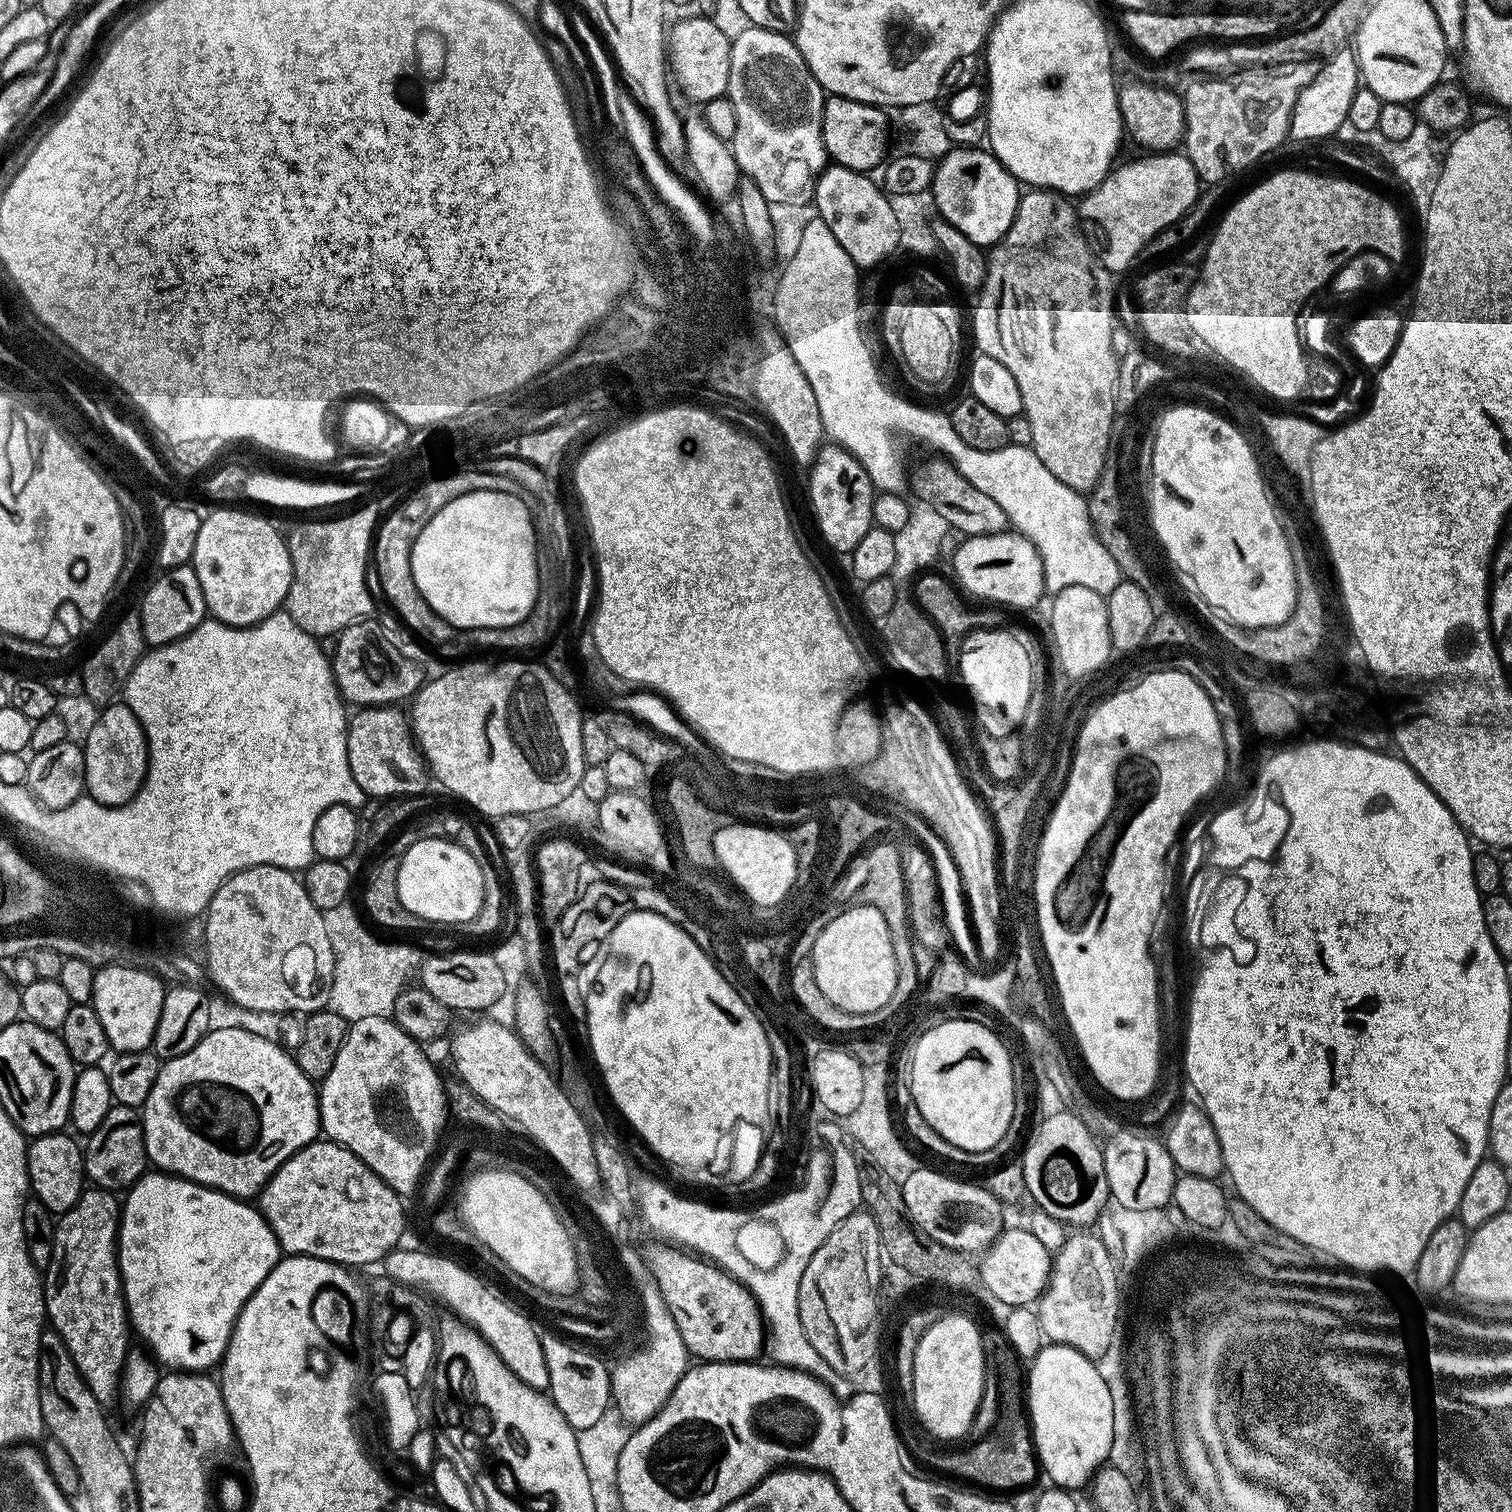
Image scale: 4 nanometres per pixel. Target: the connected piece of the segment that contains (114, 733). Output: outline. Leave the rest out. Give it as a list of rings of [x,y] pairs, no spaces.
[[[112,702],[99,713],[88,737],[82,743],[85,756],[84,786],[87,795],[94,797],[98,802],[106,806],[118,806],[128,804],[138,794],[142,782],[146,778],[148,769],[148,743],[144,737],[142,726],[138,718],[129,710],[123,702]]]

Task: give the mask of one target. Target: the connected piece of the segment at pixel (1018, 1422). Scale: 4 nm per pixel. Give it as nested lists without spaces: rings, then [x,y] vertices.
[[[996,1330],[989,1336],[987,1333],[984,1355],[991,1379],[992,1376],[996,1379],[996,1388],[1000,1391],[1000,1413],[997,1414],[992,1429],[977,1444],[960,1448],[957,1452],[943,1452],[939,1443],[928,1442],[932,1444],[924,1444],[920,1448],[920,1460],[940,1472],[945,1472],[948,1475],[945,1477],[955,1478],[965,1485],[1008,1494],[1011,1488],[1026,1487],[1035,1478],[1036,1472],[1038,1476],[1036,1446],[1032,1439],[1030,1417],[1026,1411],[1026,1372],[1023,1367],[1020,1369],[1021,1357],[1017,1356],[1003,1331]]]

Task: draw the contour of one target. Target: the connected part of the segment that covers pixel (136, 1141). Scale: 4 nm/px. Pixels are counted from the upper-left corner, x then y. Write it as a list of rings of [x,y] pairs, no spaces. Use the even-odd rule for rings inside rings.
[[[116,1104],[102,1118],[102,1126],[91,1132],[87,1140],[88,1145],[85,1143],[82,1148],[84,1175],[95,1187],[120,1194],[145,1175],[150,1161],[144,1145],[144,1121],[137,1109]]]

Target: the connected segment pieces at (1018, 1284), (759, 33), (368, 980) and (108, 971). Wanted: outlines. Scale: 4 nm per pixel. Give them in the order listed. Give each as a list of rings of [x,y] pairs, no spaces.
[[[1005,1227],[991,1248],[979,1257],[981,1282],[995,1297],[1009,1306],[1031,1305],[1048,1285],[1048,1276],[1052,1273],[1052,1258],[1053,1253],[1038,1242],[1027,1227]]]
[[[744,26],[732,40],[730,78],[726,95],[734,106],[734,115],[738,121],[730,147],[741,173],[758,182],[758,190],[762,190],[769,205],[796,204],[799,200],[811,201],[816,180],[830,164],[822,138],[822,114],[826,93],[806,66],[795,39],[782,32]]]
[[[349,902],[342,906],[334,906],[334,910],[323,912],[326,934],[330,934],[330,946],[334,950],[334,974],[332,975],[332,989],[328,995],[327,1007],[332,1009],[334,1014],[341,1015],[349,1022],[370,1018],[371,1016],[387,1017],[391,1013],[394,998],[398,996],[400,989],[405,987],[407,980],[404,979],[408,976],[408,964],[404,961],[399,946],[383,944],[375,936],[377,933],[362,919],[357,905],[355,908],[354,904]]]
[[[106,964],[97,971],[91,1006],[96,1009],[98,1018],[101,1019],[109,1045],[117,1053],[146,1052],[151,1049],[165,991],[165,985],[156,973],[141,968]]]

